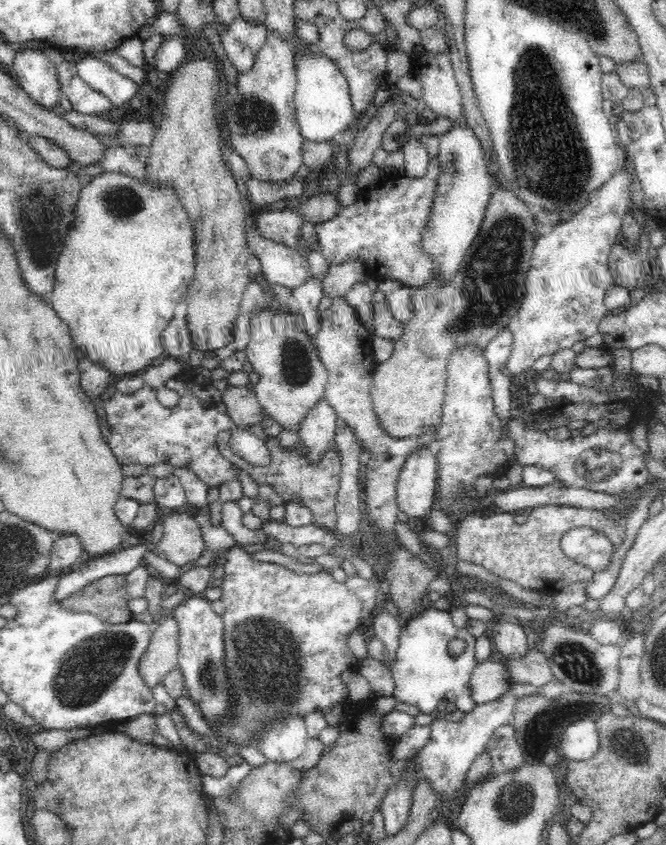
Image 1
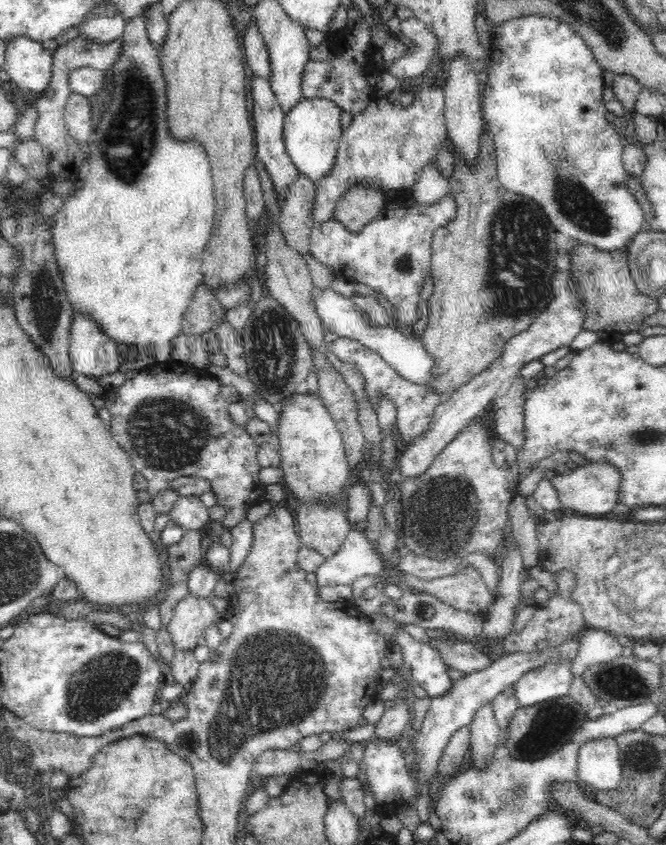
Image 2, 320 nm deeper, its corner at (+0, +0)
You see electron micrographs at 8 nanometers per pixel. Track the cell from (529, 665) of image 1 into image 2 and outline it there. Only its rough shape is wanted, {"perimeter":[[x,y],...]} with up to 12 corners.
{"perimeter":[[431,638],[450,669],[466,674],[492,664],[478,641]]}

